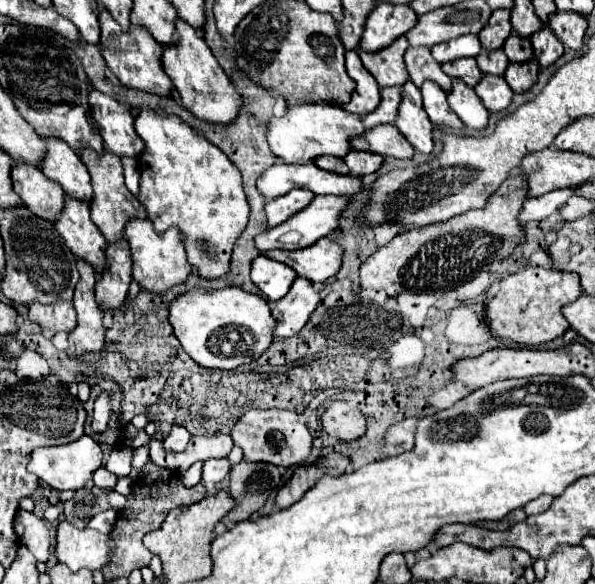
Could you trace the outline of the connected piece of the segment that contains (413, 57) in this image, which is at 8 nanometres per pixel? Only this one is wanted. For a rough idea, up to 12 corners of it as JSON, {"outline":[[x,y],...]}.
{"outline":[[408,47],[404,59],[410,79],[426,79],[444,91],[450,77],[434,61],[430,47]]}

